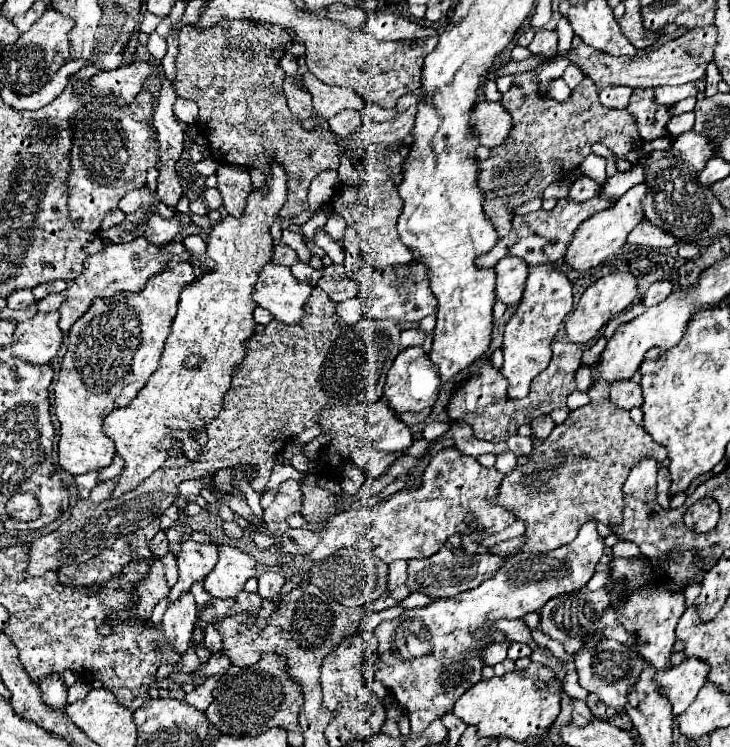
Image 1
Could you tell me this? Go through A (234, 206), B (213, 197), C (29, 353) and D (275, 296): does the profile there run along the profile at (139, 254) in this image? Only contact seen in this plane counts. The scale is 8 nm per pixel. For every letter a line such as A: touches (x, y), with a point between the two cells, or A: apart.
A: apart
B: apart
C: touches (59, 325)
D: apart

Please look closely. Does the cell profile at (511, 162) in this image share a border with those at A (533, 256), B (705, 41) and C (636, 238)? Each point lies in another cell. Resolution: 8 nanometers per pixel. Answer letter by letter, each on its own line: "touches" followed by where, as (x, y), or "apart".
A: touches (511, 227)
B: touches (593, 81)
C: apart

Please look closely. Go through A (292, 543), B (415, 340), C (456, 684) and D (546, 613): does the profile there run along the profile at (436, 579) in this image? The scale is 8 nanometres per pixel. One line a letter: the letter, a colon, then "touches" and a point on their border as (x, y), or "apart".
A: apart
B: apart
C: touches (476, 586)
D: apart

